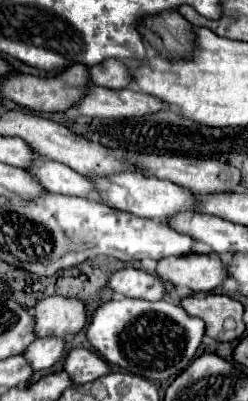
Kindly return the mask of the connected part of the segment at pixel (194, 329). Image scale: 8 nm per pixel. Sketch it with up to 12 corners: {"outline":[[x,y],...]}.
{"outline":[[108,300],[86,326],[108,364],[148,380],[194,360],[204,322],[168,300]]}

